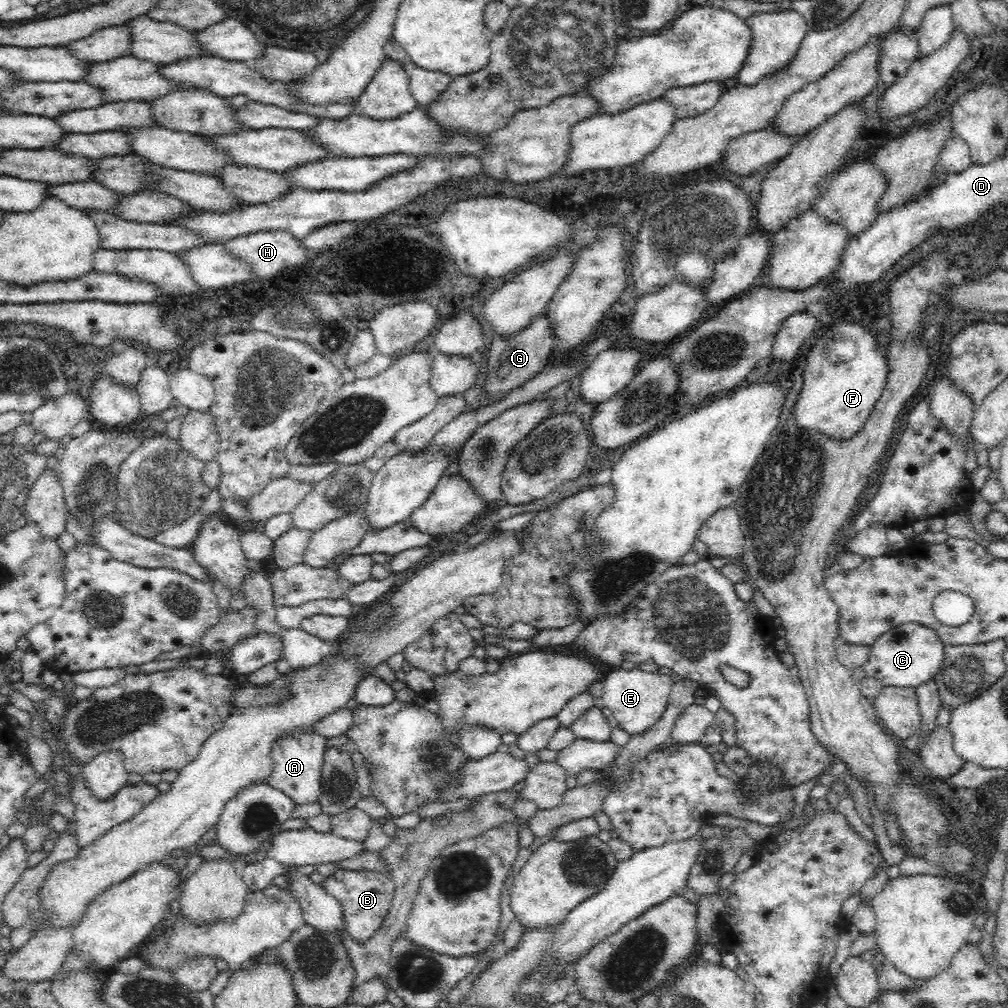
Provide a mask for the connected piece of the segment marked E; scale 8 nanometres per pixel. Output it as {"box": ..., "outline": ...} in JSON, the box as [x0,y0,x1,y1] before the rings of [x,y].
{"box":[598,668,672,735],"outline":[[[618,668],[606,673],[598,698],[604,701],[605,711],[609,713],[616,726],[626,730],[630,735],[642,734],[664,714],[672,684],[672,679],[666,671],[652,673],[640,669]]]}

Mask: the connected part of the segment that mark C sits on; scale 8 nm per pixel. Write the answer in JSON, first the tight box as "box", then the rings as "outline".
{"box":[863,622,945,688],"outline":[[[907,622],[876,638],[869,646],[868,661],[863,668],[866,676],[877,678],[885,687],[916,688],[938,674],[945,658],[944,648],[935,630],[917,622]]]}

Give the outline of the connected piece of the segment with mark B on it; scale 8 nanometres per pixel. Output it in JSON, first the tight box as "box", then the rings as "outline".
{"box":[323,870,394,942],"outline":[[[339,870],[327,877],[323,889],[343,908],[345,930],[356,942],[366,942],[380,928],[393,898],[394,883],[378,870]]]}

